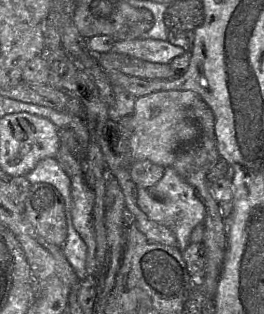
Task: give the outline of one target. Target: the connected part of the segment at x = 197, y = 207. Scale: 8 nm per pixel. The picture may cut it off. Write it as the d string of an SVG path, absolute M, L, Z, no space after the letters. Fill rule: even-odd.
M172 167L165 168L163 177L156 185L148 189L137 188L137 205L150 220L173 232L181 252L191 243L192 230L205 219L205 206L196 195L194 188L185 182Z

